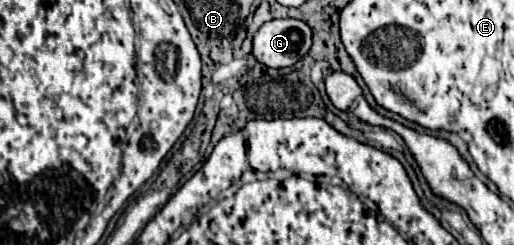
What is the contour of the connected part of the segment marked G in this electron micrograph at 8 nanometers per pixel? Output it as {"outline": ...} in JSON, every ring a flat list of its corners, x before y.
{"outline":[[293,18,265,22,253,38,253,56,269,68,287,68,311,48,311,28]]}

